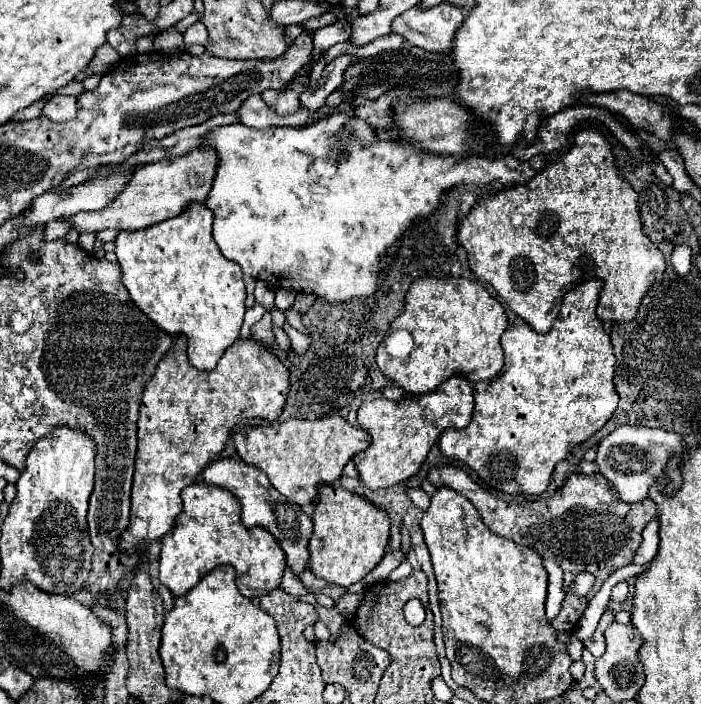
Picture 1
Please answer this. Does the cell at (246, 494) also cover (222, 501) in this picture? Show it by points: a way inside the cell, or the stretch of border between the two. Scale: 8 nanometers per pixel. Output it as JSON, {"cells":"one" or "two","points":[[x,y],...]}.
{"cells":"two","points":[[212,485],[226,489],[226,491],[233,495],[233,498],[237,499],[241,507],[241,516]]}

